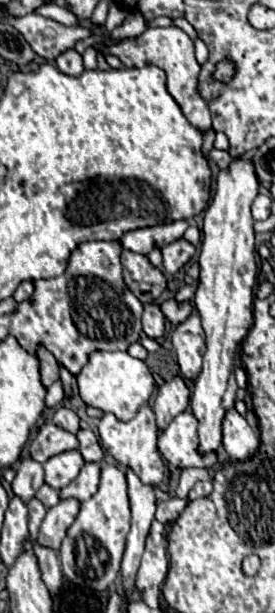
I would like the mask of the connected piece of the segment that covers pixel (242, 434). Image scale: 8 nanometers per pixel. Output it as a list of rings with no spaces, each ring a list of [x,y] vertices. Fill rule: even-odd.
[[[229,409],[223,419],[223,445],[225,451],[233,461],[245,461],[249,459],[257,447],[259,437],[255,431],[247,425],[245,417],[237,413],[237,409]]]

